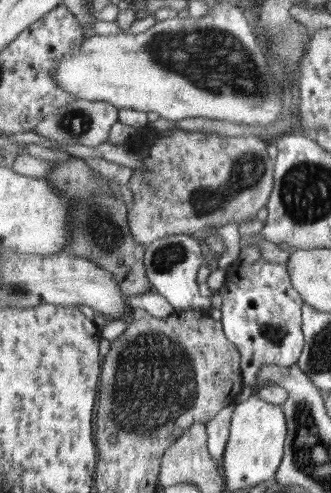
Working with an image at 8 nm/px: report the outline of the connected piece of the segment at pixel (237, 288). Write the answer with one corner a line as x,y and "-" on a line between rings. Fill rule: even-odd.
240,250
238,258
224,271
224,280
217,294
221,298
220,313
224,336
241,353
242,380
253,386
255,375
262,366
290,367
300,356
302,332
300,332
300,306
302,300
292,288
289,272
285,264
270,263
259,258
250,266
241,266
245,254

